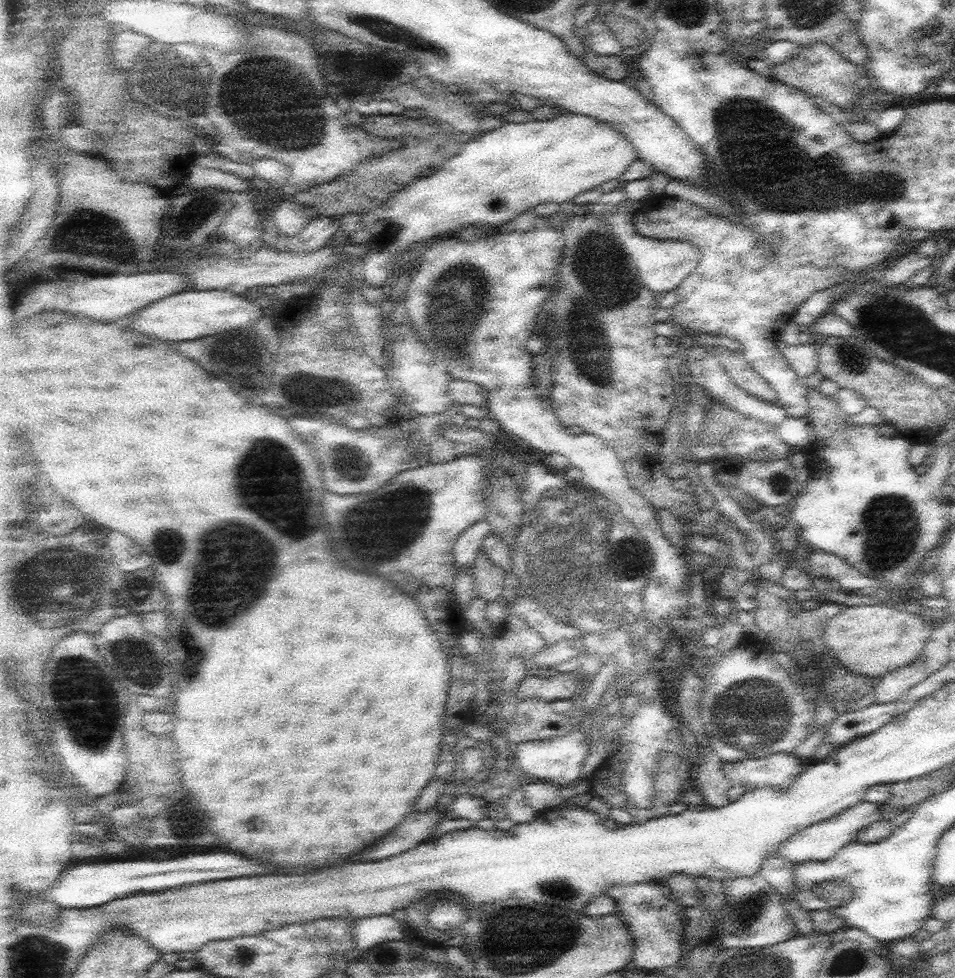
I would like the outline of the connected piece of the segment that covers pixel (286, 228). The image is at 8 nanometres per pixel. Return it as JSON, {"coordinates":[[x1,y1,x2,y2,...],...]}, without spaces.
{"coordinates":[[295,201,278,202,273,208,273,220,280,235,300,235,312,218,312,211]]}

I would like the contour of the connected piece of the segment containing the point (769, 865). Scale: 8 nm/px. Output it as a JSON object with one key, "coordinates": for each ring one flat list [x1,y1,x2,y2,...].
{"coordinates":[[770,855,761,866,761,875,786,899,795,899,794,871,792,860]]}

